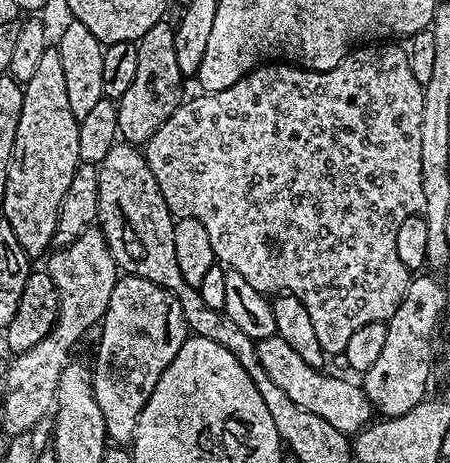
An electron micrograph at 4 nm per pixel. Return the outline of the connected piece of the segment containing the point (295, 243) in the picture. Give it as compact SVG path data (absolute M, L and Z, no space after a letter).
M399 44L360 45L355 48L360 48L360 50L352 49L343 61L337 64L337 68L332 70L304 70L303 67L294 64L267 64L262 68L256 68L241 80L237 80L237 84L233 84L221 92L216 94L200 93L199 98L188 97L176 108L173 116L169 120L165 120L165 124L161 124L161 128L157 128L157 132L153 132L153 136L145 143L147 163L157 180L157 188L172 215L176 219L192 218L201 224L205 224L205 232L209 235L209 244L213 244L216 259L227 270L241 272L241 276L245 276L245 280L249 280L249 284L253 284L253 288L257 288L261 293L268 296L278 296L286 292L293 295L297 300L301 300L301 304L305 304L305 308L309 312L309 320L313 320L313 328L317 331L317 340L321 340L321 348L324 355L327 356L331 356L331 354L342 355L343 350L349 344L349 336L353 336L353 332L357 332L357 328L365 328L365 324L373 324L374 322L386 322L388 318L391 318L393 312L397 312L397 308L407 291L407 286L413 277L412 271L407 270L405 264L401 264L401 260L397 256L397 228L401 228L401 223L411 214L422 214L425 204L425 188L421 188L421 112L423 111L424 86L420 84L417 76L413 76L413 72L409 69L406 49L402 45L395 45Z

